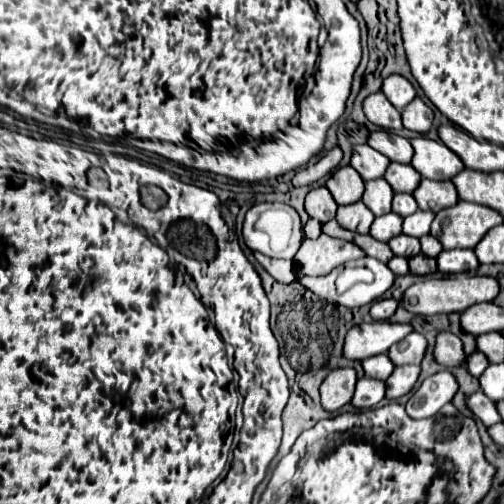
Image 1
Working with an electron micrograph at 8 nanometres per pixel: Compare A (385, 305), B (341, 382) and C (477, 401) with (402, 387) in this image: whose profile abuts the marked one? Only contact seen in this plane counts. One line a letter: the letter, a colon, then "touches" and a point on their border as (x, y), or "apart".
A: apart
B: apart
C: apart

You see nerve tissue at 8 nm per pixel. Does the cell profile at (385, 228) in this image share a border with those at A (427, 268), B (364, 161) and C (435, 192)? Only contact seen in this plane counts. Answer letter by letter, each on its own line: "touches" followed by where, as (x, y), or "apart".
A: apart
B: apart
C: apart

